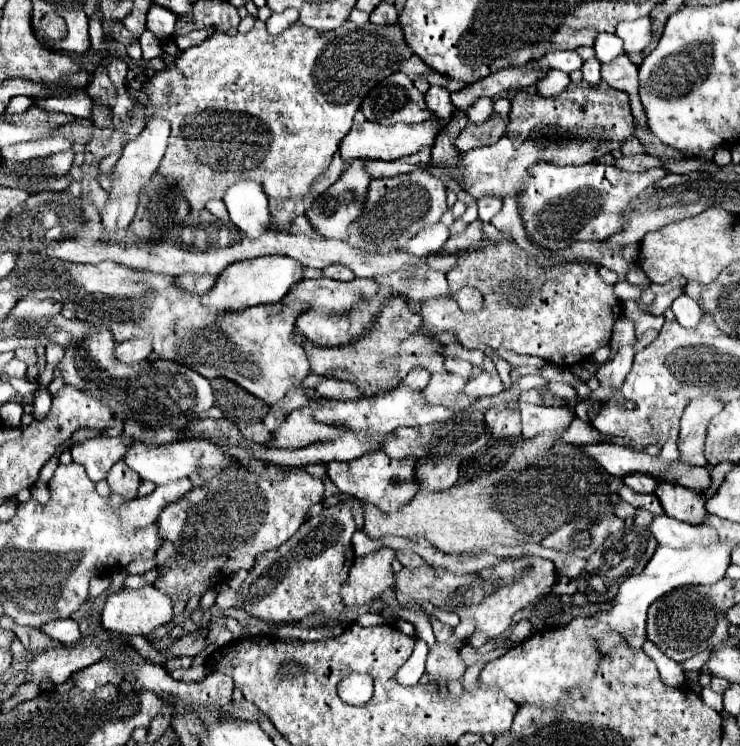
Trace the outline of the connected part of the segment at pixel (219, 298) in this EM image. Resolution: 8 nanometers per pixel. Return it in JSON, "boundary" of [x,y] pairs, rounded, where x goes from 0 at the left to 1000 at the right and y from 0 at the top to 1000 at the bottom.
{"boundary":[[[351,343],[341,349],[316,351],[297,367],[289,386],[276,394],[273,408],[289,418],[330,416],[335,410],[351,410],[351,408],[373,408],[395,389],[397,381],[408,375],[408,362],[411,357],[389,343]]]}

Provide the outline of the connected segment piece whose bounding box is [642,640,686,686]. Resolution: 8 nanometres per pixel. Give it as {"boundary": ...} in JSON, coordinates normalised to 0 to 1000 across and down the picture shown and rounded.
{"boundary":[[[878,858],[870,861],[868,871],[886,887],[886,893],[889,893],[889,898],[892,898],[892,909],[895,909],[900,917],[905,917],[905,920],[924,920],[927,909],[924,909],[922,893],[919,893],[916,887],[905,885],[903,879],[897,879]]]}

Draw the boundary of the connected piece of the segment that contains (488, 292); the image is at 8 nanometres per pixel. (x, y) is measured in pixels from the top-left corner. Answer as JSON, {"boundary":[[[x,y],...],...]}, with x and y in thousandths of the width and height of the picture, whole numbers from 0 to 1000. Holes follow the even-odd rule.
{"boundary":[[[665,324],[649,335],[641,335],[624,343],[614,362],[605,365],[608,394],[576,402],[570,408],[568,424],[570,437],[568,445],[576,450],[589,450],[589,445],[605,445],[616,450],[616,458],[627,466],[649,466],[659,464],[665,469],[684,466],[708,477],[727,477],[743,488],[770,493],[795,483],[808,466],[824,461],[827,437],[841,418],[841,405],[830,394],[827,383],[814,375],[808,367],[808,357],[797,351],[770,351],[762,357],[751,357],[749,365],[741,357],[730,357],[724,343],[705,335],[697,324]],[[627,386],[627,398],[615,395]]]}

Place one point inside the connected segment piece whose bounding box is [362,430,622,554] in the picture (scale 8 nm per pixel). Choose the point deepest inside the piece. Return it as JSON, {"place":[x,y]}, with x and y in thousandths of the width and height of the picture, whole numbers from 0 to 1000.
{"place":[699,665]}

